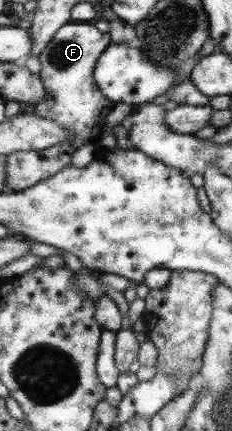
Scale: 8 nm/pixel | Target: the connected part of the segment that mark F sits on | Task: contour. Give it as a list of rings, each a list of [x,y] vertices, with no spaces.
[[[69,22],[48,42],[44,52],[39,54],[39,75],[47,93],[35,105],[33,112],[63,126],[70,136],[70,144],[76,149],[100,138],[107,115],[115,105],[99,90],[94,79],[98,59],[111,42],[110,33],[99,31],[92,22]]]

